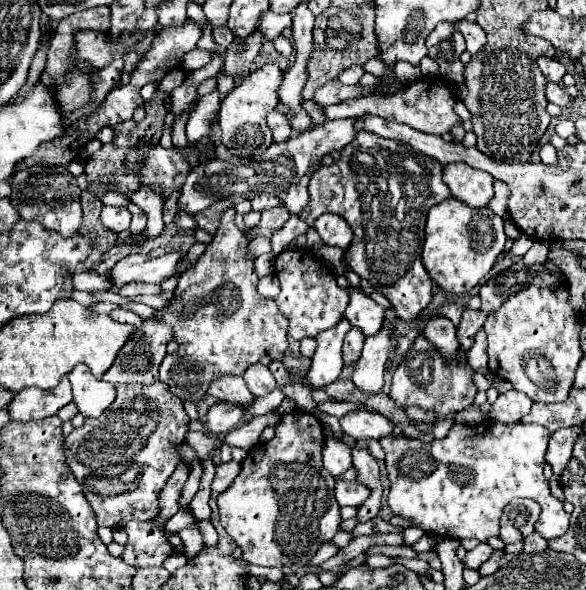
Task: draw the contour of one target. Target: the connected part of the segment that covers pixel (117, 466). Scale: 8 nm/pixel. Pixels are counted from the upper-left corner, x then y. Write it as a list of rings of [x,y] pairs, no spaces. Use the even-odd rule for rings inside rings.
[[[155,381],[153,385],[117,385],[117,399],[103,415],[85,419],[85,425],[73,429],[65,437],[65,459],[71,467],[83,495],[95,511],[99,527],[119,529],[131,519],[149,521],[159,513],[159,491],[171,477],[179,463],[179,443],[185,441],[187,413],[183,401],[167,391],[167,385]]]

